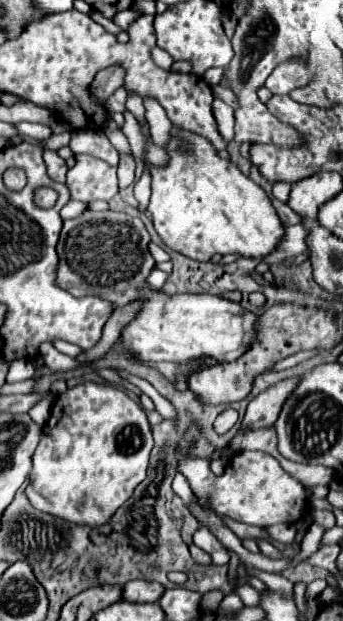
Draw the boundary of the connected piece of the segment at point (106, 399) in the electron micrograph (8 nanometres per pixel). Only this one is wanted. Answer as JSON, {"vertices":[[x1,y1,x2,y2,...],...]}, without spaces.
{"vertices":[[79,383,57,395,33,455,27,497,43,513,83,527,111,521,135,487,145,479,153,449,145,411,121,389,101,383]]}

